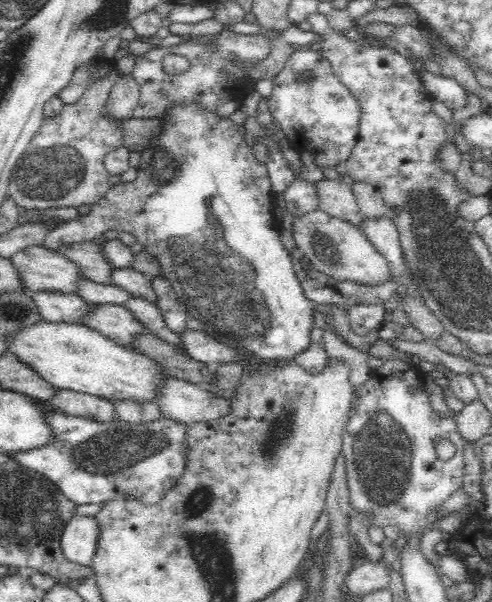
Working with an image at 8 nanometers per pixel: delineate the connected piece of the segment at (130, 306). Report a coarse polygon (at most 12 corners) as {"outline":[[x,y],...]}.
{"outline":[[131,296],[124,307],[170,345],[180,345],[179,334],[167,328],[153,302]]}

